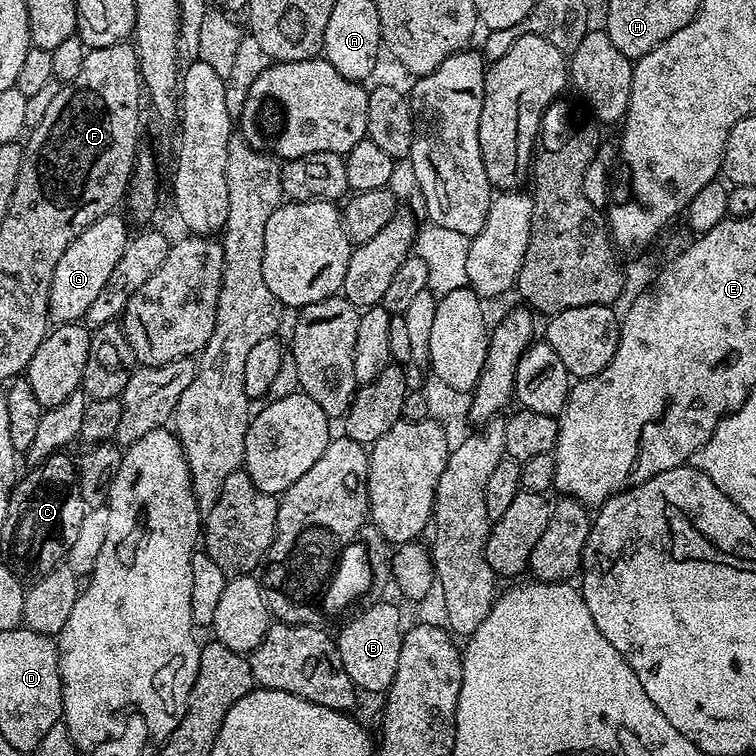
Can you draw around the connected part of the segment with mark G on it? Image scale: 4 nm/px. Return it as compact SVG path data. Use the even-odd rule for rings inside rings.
M116 212L98 218L98 222L94 222L94 226L86 226L86 230L66 246L66 254L58 258L58 266L54 266L54 278L50 282L48 303L48 315L56 324L80 322L87 317L94 298L98 298L110 274L114 274L114 266L118 266L118 258L122 258L122 250L126 250L128 245L129 221L125 220Z

